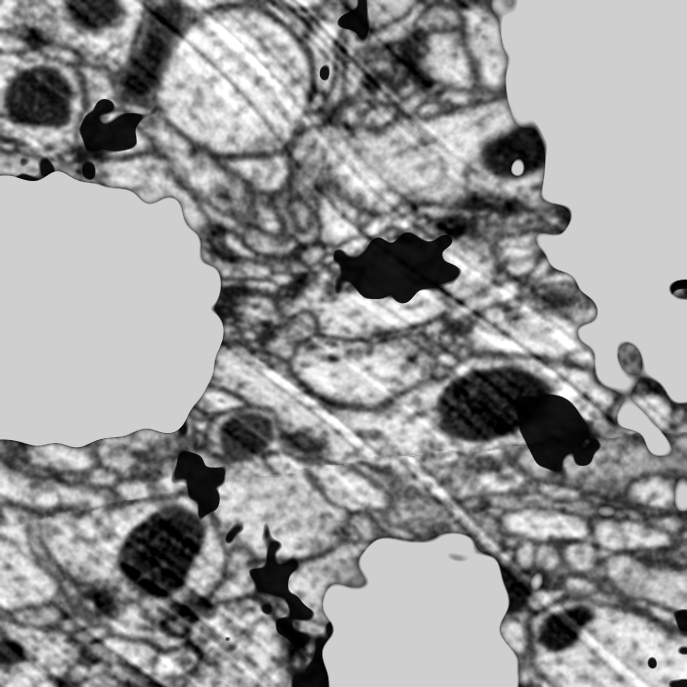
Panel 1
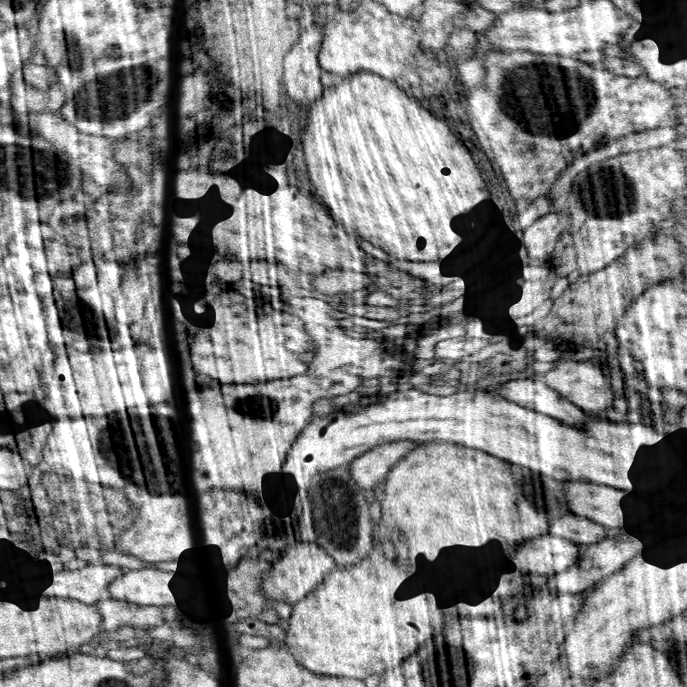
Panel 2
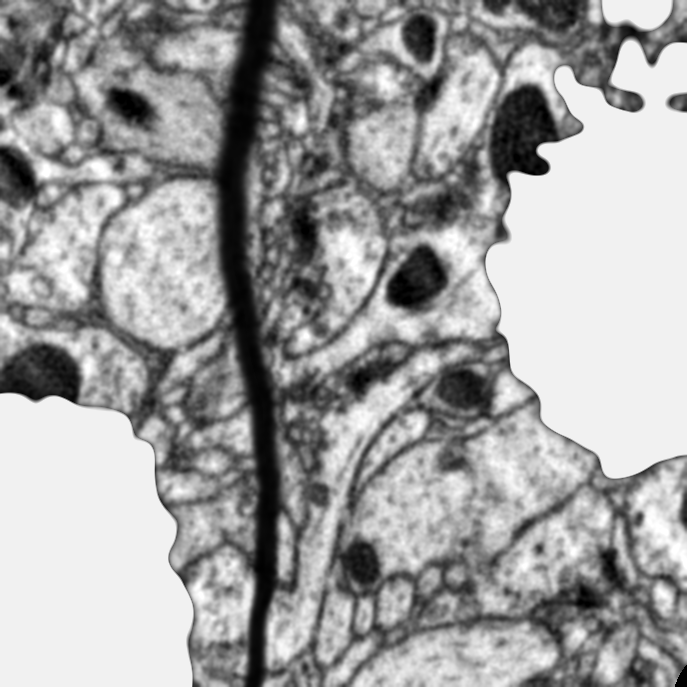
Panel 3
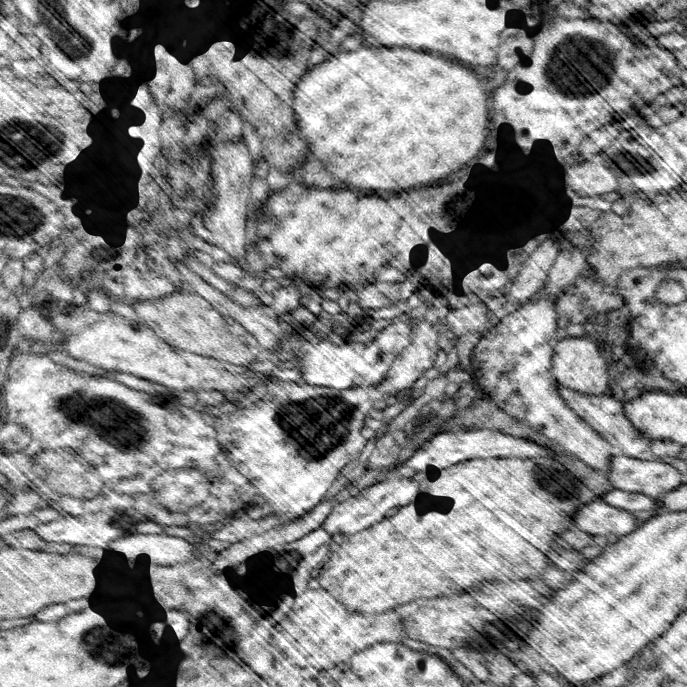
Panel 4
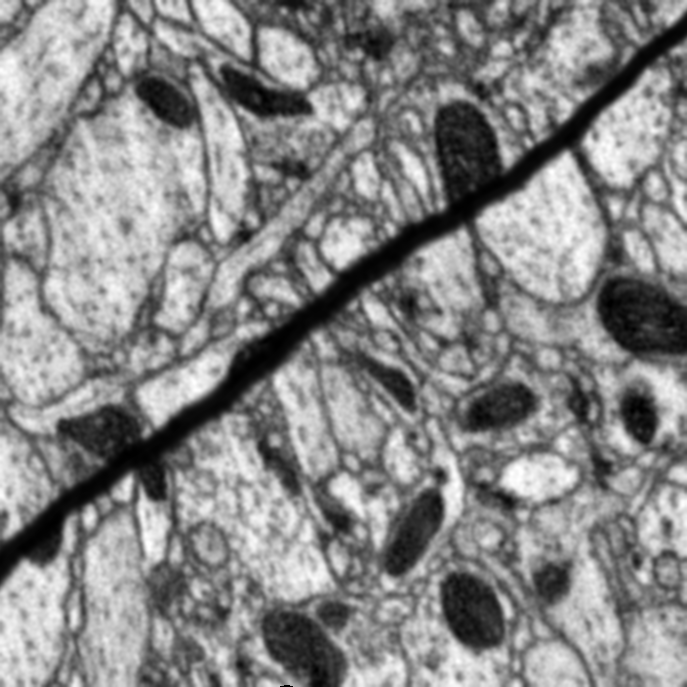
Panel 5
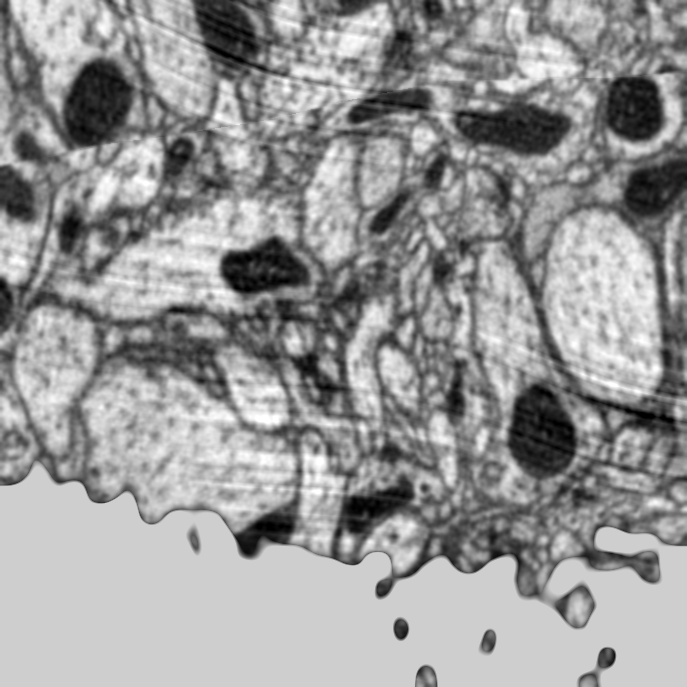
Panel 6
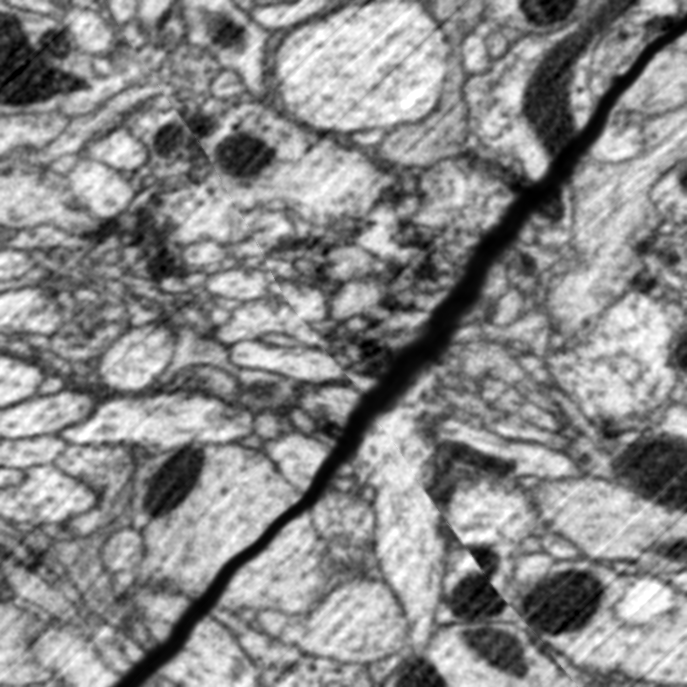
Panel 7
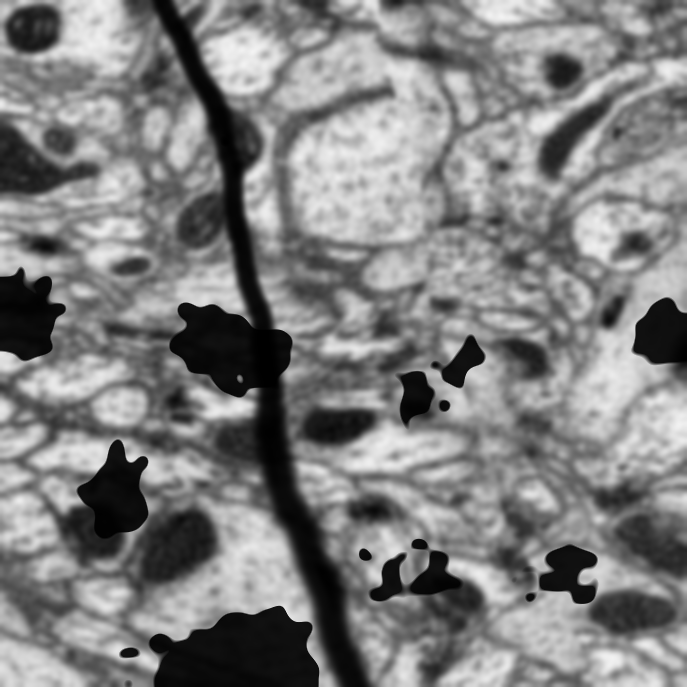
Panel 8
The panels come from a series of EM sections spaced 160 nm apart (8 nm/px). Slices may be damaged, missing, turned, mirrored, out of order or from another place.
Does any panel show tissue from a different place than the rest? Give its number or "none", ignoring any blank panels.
none

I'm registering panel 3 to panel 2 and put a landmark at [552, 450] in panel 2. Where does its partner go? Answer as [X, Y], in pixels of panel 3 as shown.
[320, 545]

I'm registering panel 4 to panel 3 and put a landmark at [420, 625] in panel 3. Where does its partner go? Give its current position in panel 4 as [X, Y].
[598, 548]

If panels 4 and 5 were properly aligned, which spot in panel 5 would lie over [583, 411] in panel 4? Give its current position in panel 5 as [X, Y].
[248, 65]

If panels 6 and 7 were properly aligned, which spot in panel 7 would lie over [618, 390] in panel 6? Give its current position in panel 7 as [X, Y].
[287, 77]

